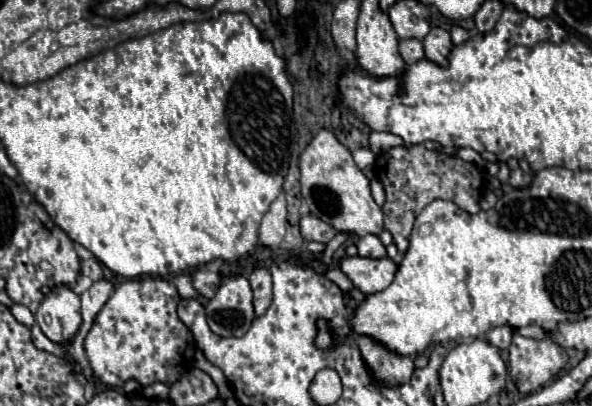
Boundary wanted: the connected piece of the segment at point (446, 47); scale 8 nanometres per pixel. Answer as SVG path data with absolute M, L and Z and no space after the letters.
M431 29L429 35L423 39L423 47L425 47L425 57L441 67L447 67L449 63L449 53L453 49L453 41L451 35L445 29Z

